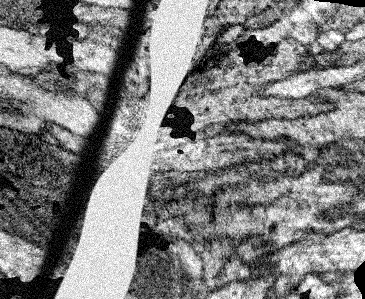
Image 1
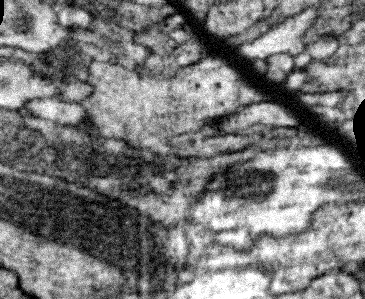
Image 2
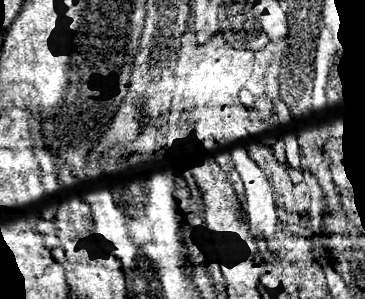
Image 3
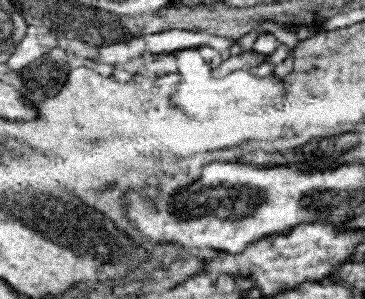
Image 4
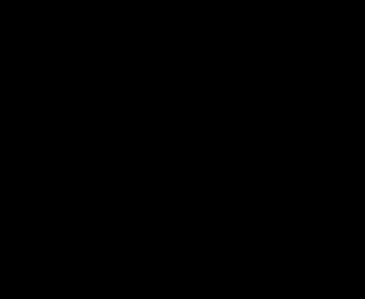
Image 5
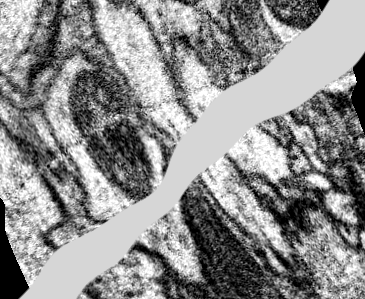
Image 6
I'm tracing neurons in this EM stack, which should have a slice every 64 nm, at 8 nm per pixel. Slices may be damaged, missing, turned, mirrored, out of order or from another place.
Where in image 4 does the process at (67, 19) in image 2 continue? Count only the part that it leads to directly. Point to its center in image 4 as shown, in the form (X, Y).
(32, 48)

